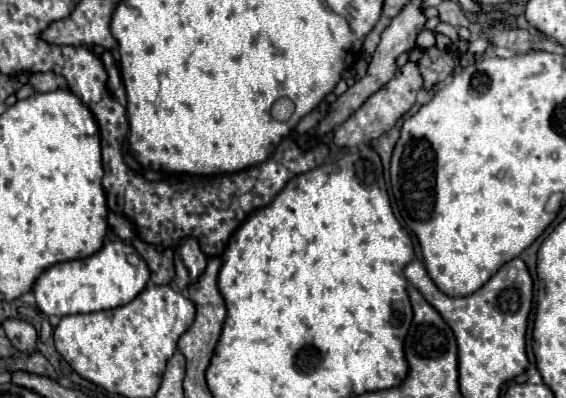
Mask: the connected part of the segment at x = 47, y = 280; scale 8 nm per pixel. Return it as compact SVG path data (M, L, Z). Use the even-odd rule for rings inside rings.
M109 241L107 245L101 247L101 251L97 251L87 259L65 261L45 269L33 285L37 307L45 315L65 317L73 313L107 311L133 301L149 283L149 267L140 255L139 265L135 267L130 264L125 257L132 253L137 254L133 245L125 241Z

